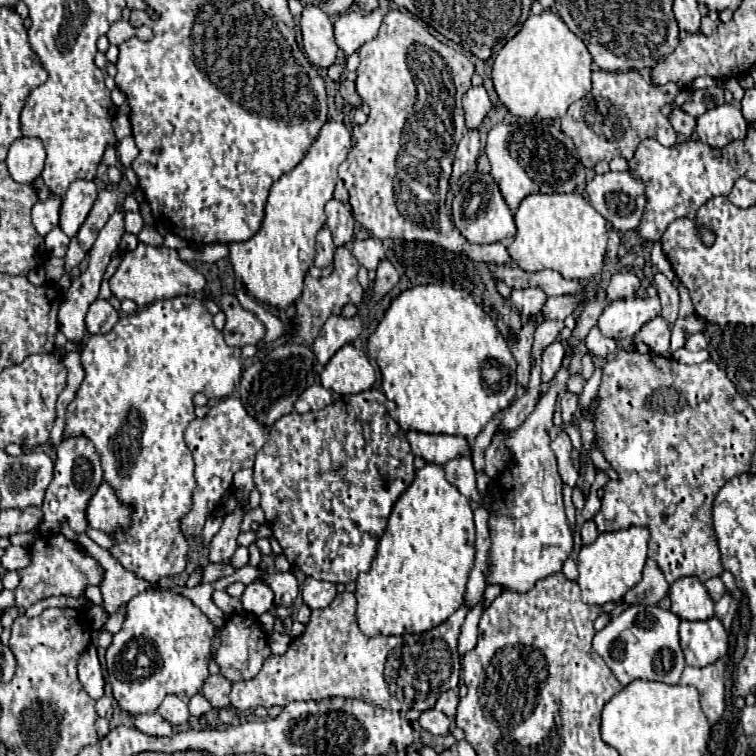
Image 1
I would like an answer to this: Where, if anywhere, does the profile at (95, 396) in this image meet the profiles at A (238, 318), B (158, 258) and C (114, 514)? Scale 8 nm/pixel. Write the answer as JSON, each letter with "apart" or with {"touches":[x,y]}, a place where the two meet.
{"A":{"touches":[228,344]},"B":{"touches":[169,298]},"C":{"touches":[123,504]}}

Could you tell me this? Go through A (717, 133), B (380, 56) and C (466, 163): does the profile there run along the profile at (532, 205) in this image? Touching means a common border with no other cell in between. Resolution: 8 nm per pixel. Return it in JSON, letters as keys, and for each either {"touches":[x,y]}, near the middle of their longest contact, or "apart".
{"A":"apart","B":{"touches":[508,253]},"C":"apart"}

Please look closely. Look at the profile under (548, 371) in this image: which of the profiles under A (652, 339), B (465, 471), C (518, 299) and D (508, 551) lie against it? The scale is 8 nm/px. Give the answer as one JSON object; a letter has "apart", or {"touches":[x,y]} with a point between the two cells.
{"A":"apart","B":"apart","C":"apart","D":{"touches":[555,374]}}

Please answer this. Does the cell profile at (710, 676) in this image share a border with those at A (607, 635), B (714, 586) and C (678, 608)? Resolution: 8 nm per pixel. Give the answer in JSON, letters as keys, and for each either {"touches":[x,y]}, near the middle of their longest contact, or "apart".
{"A":{"touches":[681,674]},"B":"apart","C":"apart"}

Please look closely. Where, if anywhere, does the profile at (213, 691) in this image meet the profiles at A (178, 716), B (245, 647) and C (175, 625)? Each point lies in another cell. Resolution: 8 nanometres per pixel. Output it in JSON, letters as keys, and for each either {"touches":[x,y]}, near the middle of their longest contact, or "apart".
{"A":"apart","B":{"touches":[225,677]},"C":{"touches":[204,682]}}

